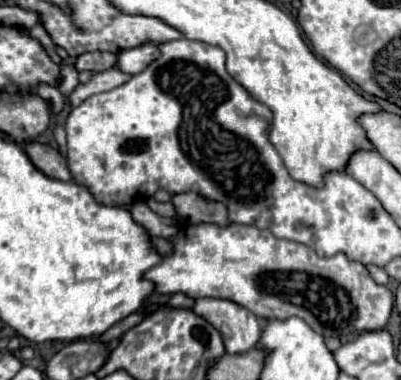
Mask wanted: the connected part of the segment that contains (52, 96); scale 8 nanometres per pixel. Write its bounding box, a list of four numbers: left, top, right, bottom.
[34,83,64,113]

